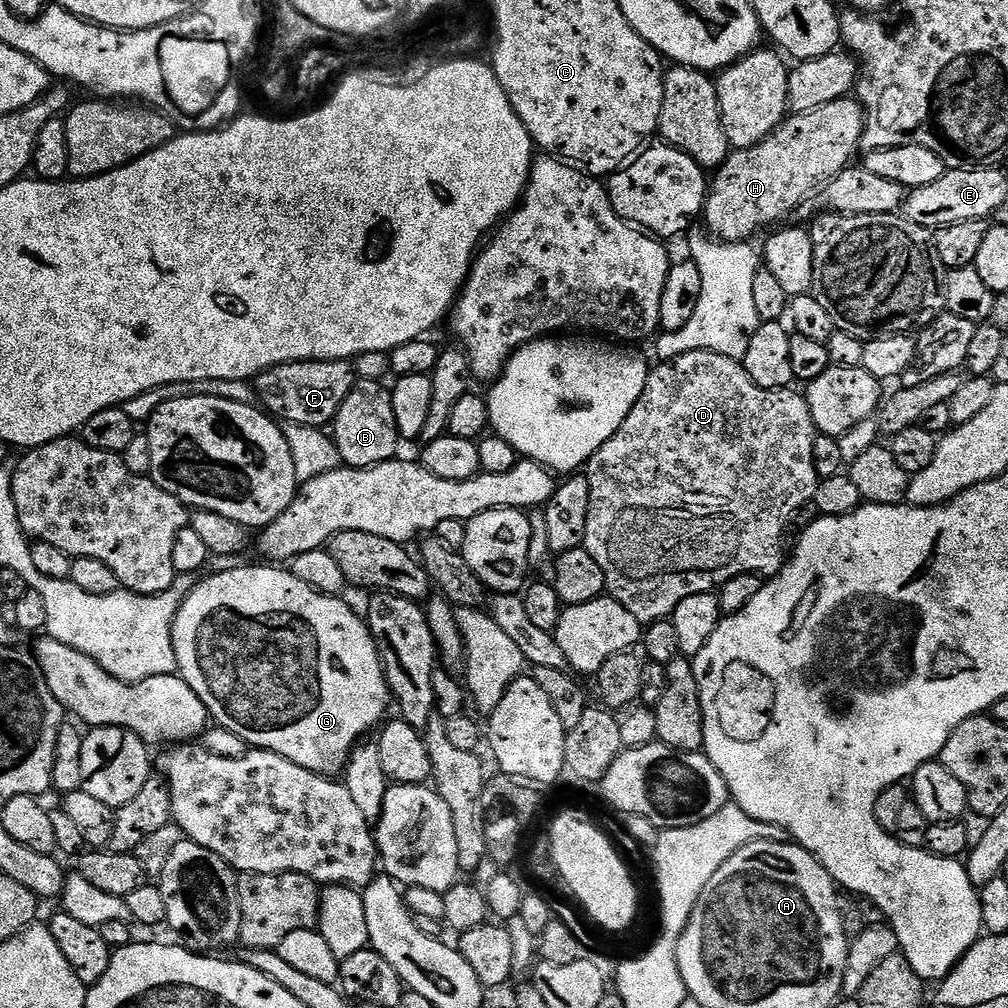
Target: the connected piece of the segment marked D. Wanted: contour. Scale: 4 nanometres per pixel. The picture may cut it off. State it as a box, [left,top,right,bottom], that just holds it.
[583,352,822,626]

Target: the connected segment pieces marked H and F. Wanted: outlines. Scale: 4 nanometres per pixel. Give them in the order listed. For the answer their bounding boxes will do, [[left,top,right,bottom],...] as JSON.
[[702,98,864,242],[254,360,358,429]]

